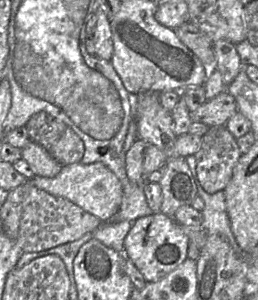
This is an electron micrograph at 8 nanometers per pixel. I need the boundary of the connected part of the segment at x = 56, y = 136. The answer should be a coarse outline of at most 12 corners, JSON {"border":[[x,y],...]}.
{"border":[[39,111],[24,127],[62,166],[81,161],[83,141]]}

